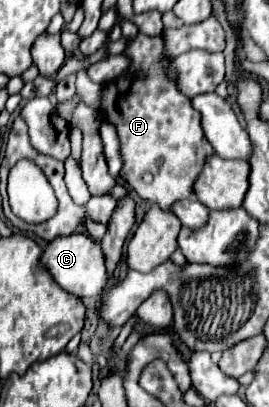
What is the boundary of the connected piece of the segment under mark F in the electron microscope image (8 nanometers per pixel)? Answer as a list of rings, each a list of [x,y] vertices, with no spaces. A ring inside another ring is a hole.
[[[138,33],[124,55],[130,59],[130,65],[122,75],[102,87],[100,111],[102,117],[118,131],[122,155],[120,177],[142,199],[158,203],[162,209],[170,209],[174,201],[192,195],[192,183],[206,157],[214,151],[202,133],[200,113],[192,109],[190,99],[182,95],[178,83],[168,75],[172,59],[164,55],[164,37]],[[104,91],[120,91],[118,99],[112,103],[114,111],[108,111]]]

